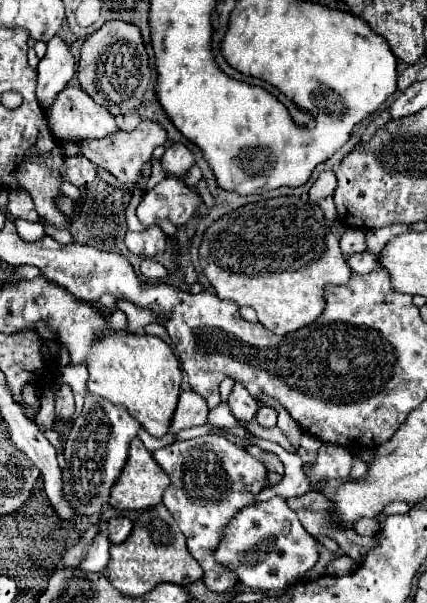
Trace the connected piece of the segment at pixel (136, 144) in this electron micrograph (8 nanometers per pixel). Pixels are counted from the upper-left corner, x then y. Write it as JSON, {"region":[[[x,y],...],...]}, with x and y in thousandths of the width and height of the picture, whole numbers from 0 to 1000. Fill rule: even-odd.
{"region":[[[330,201],[321,207],[321,214],[311,214],[307,221],[274,217],[260,227],[246,227],[246,231],[222,231],[222,234],[176,231],[176,237],[190,240],[190,257],[199,264],[208,264],[222,277],[237,277],[237,280],[255,284],[260,290],[269,290],[293,307],[316,303],[330,294],[330,284],[335,284],[340,270],[354,267],[358,247],[382,240],[386,234],[391,234],[391,221],[382,221],[382,211],[368,207],[363,201]]]}

